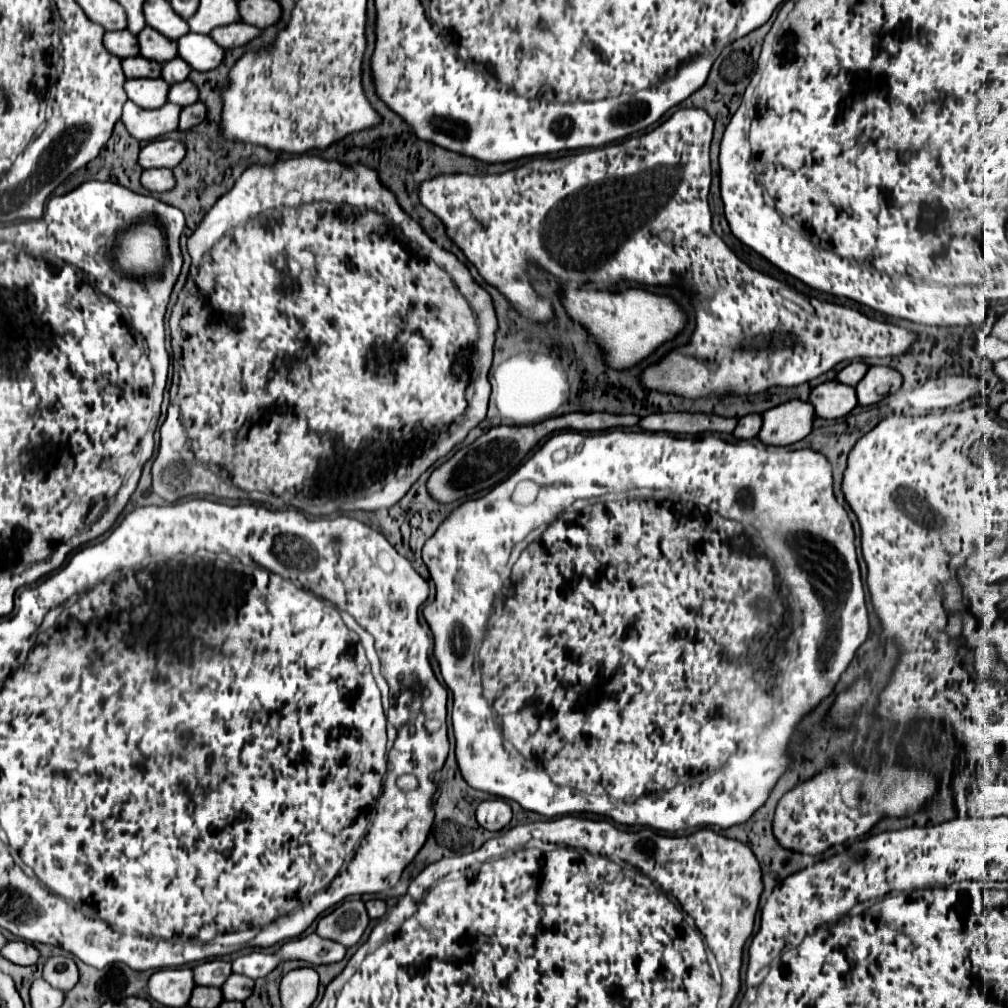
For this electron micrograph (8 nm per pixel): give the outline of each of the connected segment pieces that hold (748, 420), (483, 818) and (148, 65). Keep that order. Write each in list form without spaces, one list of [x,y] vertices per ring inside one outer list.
[[[752,413],[752,415],[746,415],[738,421],[738,427],[734,429],[734,435],[738,439],[754,439],[762,429],[762,415],[758,413]]]
[[[502,799],[482,801],[478,805],[478,809],[476,809],[476,819],[478,819],[478,823],[484,829],[488,829],[488,831],[500,831],[500,829],[504,829],[510,823],[512,809]]]
[[[144,57],[122,59],[122,69],[124,69],[124,75],[128,79],[136,79],[136,77],[156,79],[162,73],[162,65],[158,61],[150,61],[150,59],[144,59]]]

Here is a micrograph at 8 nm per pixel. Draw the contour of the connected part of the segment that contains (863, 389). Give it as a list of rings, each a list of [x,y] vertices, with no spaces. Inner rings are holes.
[[[870,367],[866,377],[856,385],[858,403],[872,405],[902,387],[902,375],[892,367]]]

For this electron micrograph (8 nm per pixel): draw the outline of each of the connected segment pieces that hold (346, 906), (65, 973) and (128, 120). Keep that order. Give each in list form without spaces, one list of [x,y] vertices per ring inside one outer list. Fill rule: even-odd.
[[[352,899],[352,901],[344,901],[334,911],[324,915],[318,921],[316,933],[320,937],[342,943],[344,947],[352,947],[360,941],[368,923],[370,923],[370,917],[366,913],[364,901]]]
[[[52,957],[44,965],[44,979],[62,991],[70,991],[78,983],[78,967],[70,957]]]
[[[126,101],[122,121],[138,141],[152,141],[178,129],[180,111],[182,107],[174,103],[166,103],[160,109],[140,109],[136,103]]]

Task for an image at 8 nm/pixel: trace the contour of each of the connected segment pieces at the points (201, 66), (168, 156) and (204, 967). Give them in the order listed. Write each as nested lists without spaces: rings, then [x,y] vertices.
[[[188,33],[180,37],[176,43],[178,43],[178,55],[196,71],[202,71],[202,73],[210,71],[218,67],[224,59],[224,49],[216,45],[210,35]]]
[[[160,139],[148,143],[140,151],[140,167],[152,169],[152,167],[166,167],[174,169],[186,155],[186,145],[176,139]]]
[[[214,959],[206,961],[198,967],[194,967],[194,979],[196,985],[206,985],[206,987],[220,987],[226,983],[226,979],[232,975],[232,963]]]

